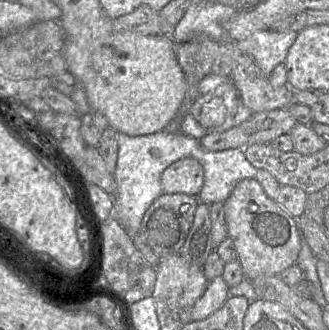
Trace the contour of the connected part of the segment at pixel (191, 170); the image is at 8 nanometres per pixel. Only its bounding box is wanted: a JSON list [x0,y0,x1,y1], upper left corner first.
[161,157,203,197]

